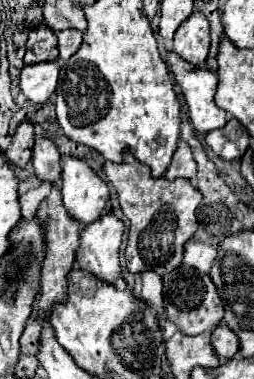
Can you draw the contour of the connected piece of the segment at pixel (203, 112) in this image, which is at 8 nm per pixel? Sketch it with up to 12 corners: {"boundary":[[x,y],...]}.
{"boundary":[[167,54],[199,134],[227,124],[217,108],[217,74]]}

